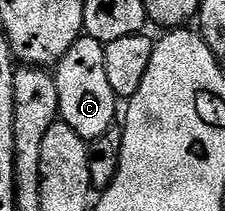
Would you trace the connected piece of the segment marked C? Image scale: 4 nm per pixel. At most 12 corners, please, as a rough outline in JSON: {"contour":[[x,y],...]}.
{"contour":[[99,41],[55,66],[59,120],[91,143],[117,124]]}

